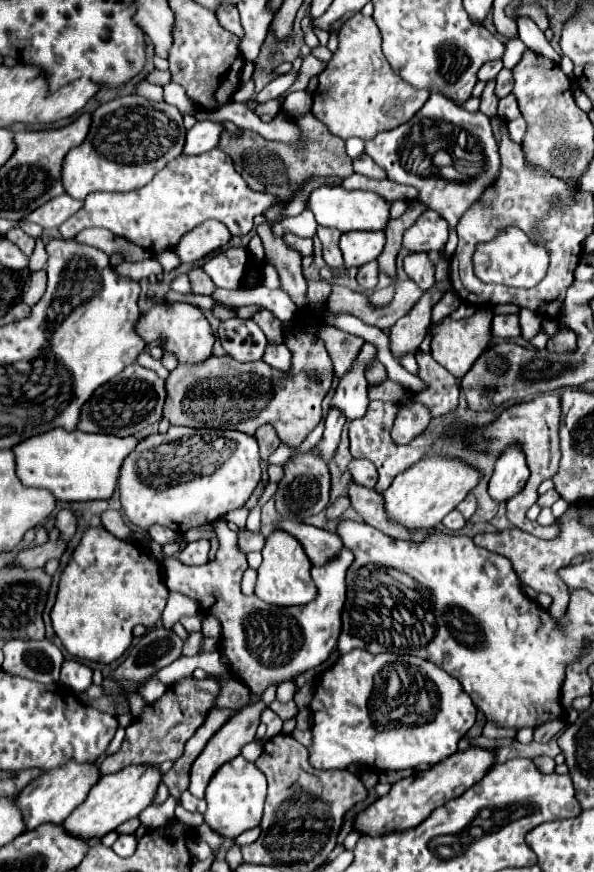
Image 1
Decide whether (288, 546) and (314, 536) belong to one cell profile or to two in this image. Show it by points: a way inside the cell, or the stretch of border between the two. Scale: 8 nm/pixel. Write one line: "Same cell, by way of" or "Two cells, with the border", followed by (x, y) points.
Two cells, with the border (277, 528), (287, 531), (300, 541), (313, 566)

